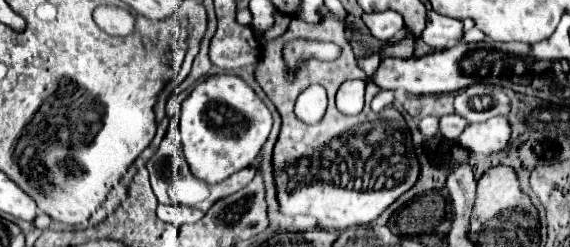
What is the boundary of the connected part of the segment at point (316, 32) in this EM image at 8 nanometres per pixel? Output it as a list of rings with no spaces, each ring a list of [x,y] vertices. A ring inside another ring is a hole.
[[[328,16],[320,24],[308,24],[300,18],[292,18],[288,30],[282,36],[264,42],[262,58],[256,66],[254,78],[282,118],[280,134],[274,144],[272,168],[278,210],[284,216],[308,214],[318,220],[322,230],[344,230],[376,220],[388,204],[392,204],[400,194],[414,186],[420,166],[416,162],[412,138],[402,114],[394,108],[384,108],[378,114],[370,110],[370,100],[376,92],[380,92],[380,88],[374,84],[366,86],[366,104],[358,116],[344,116],[334,106],[334,94],[342,82],[350,78],[368,80],[368,76],[356,66],[346,30],[336,18]],[[296,36],[334,42],[342,48],[342,54],[334,62],[308,60],[290,80],[282,60],[282,46]],[[310,84],[322,84],[328,92],[328,110],[314,126],[300,122],[294,114],[294,102],[298,94]]]

